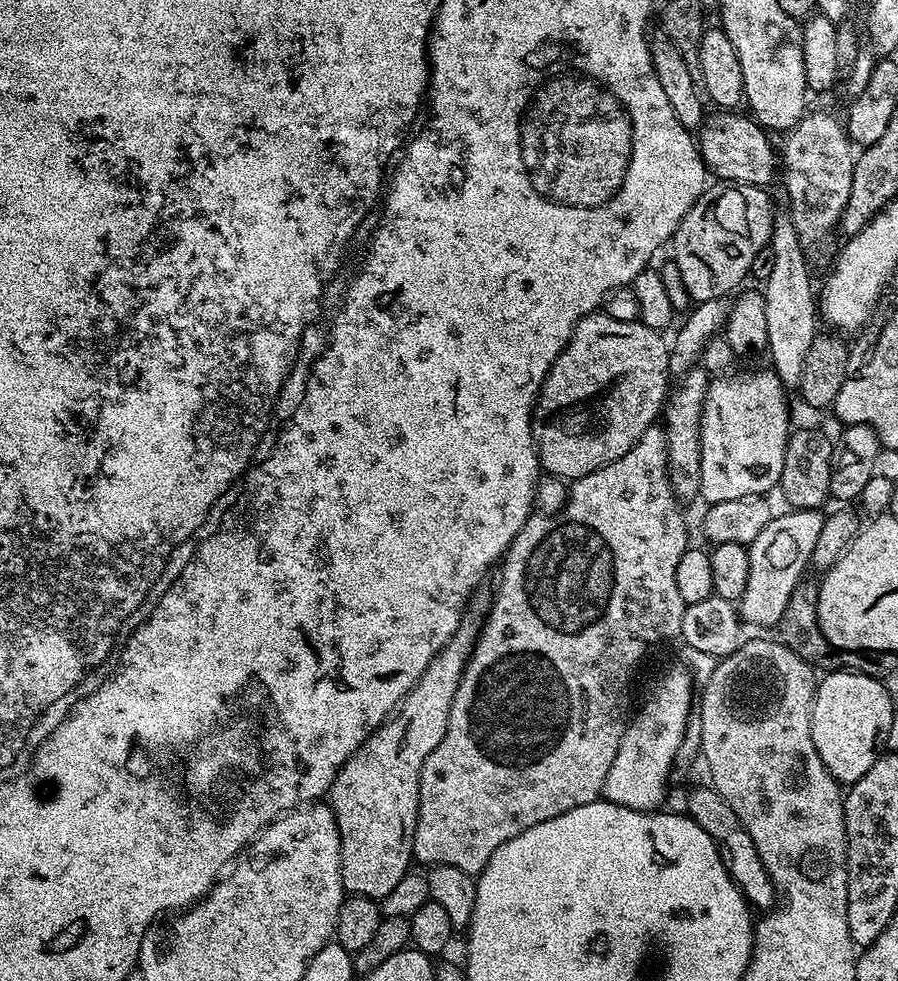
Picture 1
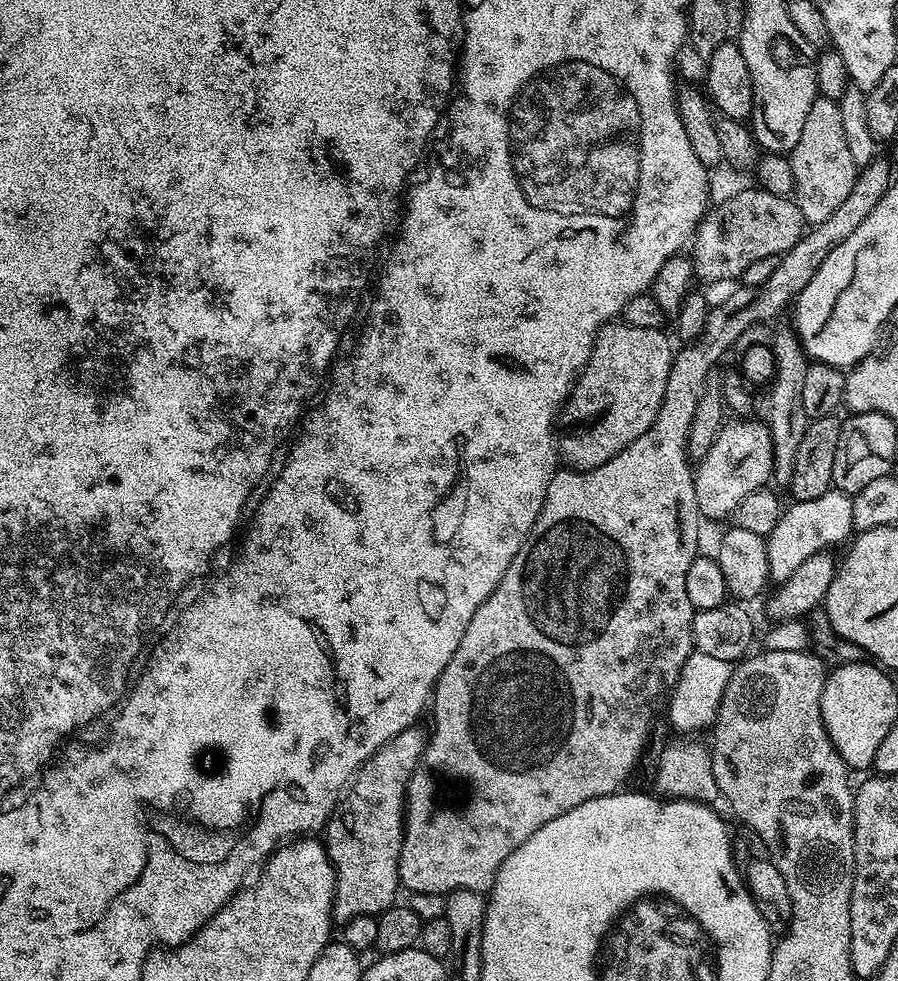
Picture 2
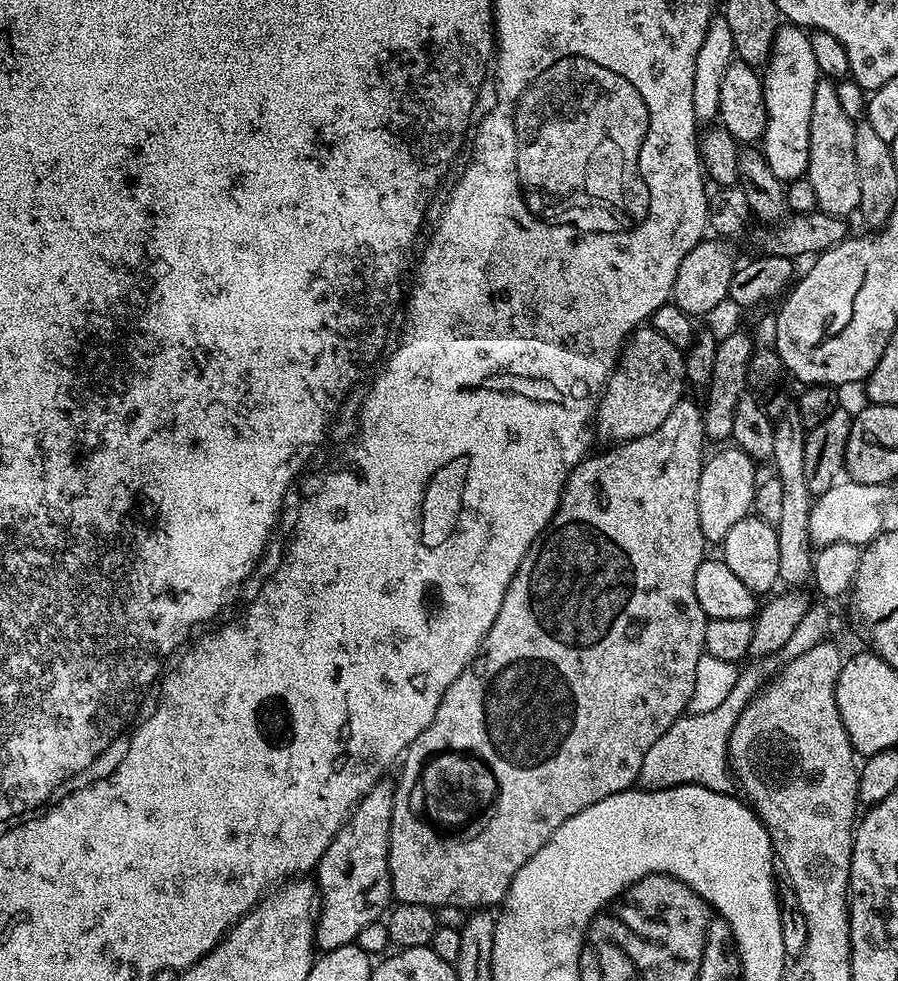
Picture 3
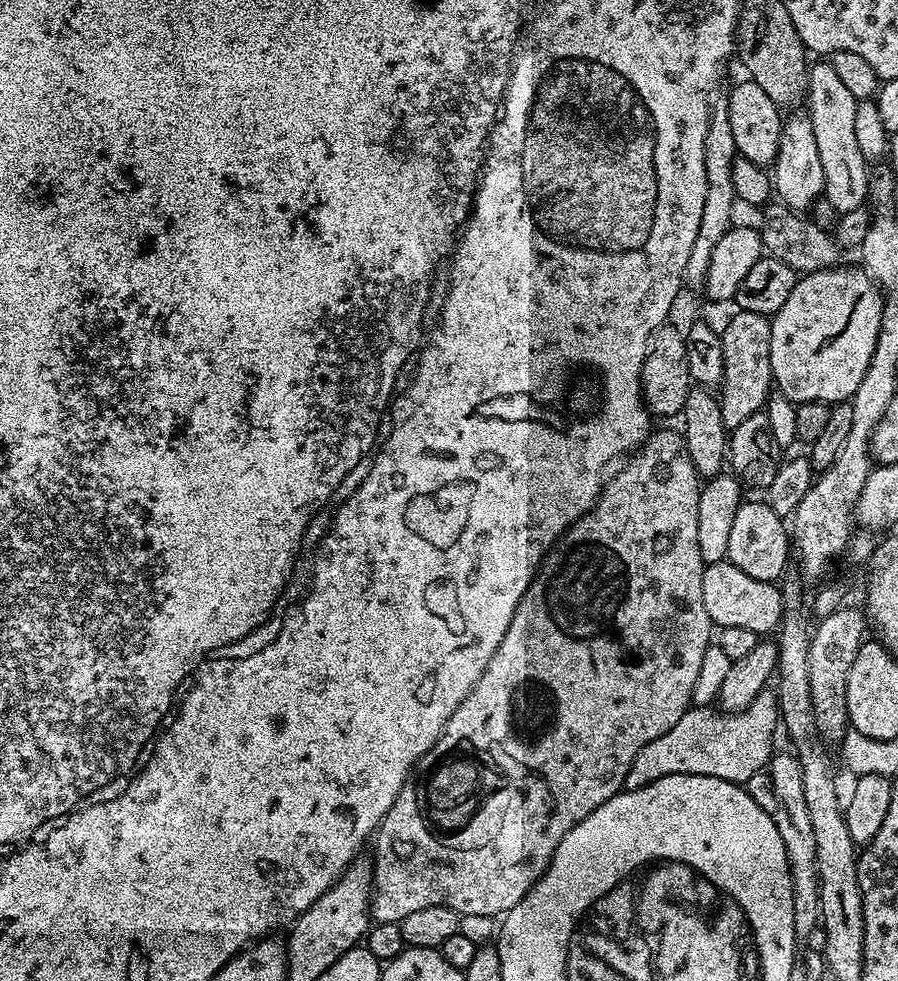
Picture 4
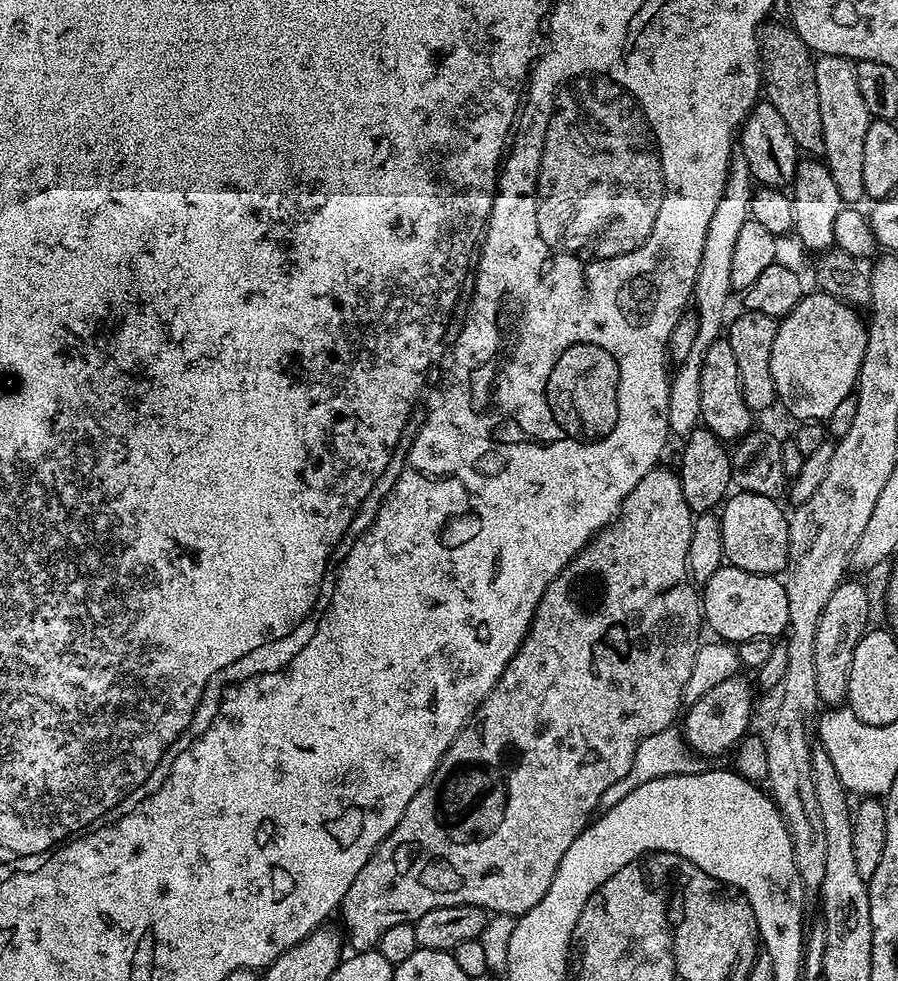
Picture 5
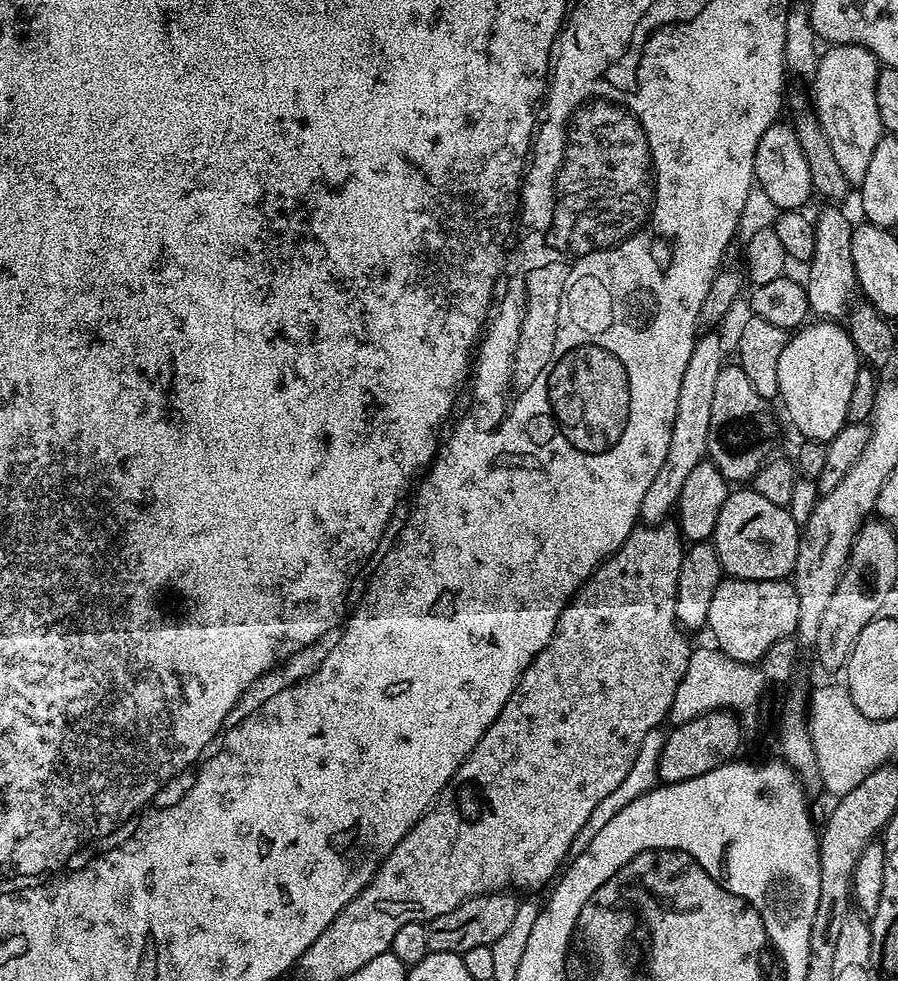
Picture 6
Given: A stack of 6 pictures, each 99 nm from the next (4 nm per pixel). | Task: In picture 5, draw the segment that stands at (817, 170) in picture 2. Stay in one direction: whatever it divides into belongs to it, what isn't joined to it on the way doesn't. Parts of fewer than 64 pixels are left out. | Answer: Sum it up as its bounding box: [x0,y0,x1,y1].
[816,56,870,202]

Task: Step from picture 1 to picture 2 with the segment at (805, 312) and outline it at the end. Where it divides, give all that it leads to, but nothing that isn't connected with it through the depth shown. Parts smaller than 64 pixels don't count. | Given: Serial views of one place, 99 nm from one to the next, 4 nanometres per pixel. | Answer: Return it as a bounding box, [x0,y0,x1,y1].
[766,330,810,486]

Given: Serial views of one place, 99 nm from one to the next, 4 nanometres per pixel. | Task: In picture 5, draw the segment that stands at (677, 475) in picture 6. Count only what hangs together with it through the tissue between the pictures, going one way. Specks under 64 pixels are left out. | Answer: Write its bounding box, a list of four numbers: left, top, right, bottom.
[668,158,754,438]

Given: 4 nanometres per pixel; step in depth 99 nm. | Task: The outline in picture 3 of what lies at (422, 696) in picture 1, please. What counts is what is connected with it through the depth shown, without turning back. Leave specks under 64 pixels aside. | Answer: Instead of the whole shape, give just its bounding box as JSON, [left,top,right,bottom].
[314,783,394,953]

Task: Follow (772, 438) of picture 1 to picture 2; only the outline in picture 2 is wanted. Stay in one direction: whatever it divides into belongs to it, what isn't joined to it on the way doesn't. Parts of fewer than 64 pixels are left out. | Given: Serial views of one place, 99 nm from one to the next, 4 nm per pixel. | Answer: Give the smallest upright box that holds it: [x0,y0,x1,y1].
[694,423,772,521]

